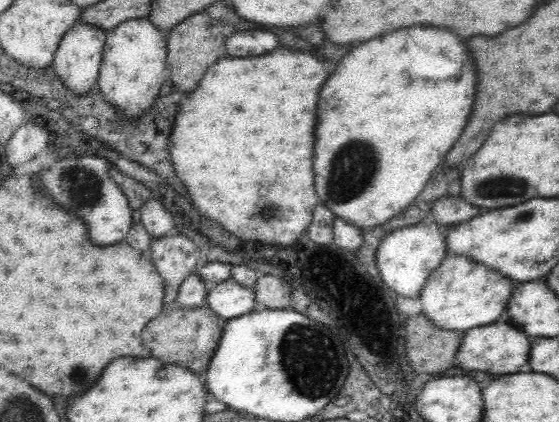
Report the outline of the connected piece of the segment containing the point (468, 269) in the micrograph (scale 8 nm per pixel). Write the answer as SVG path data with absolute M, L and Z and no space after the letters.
M447 255L438 267L429 277L422 291L420 291L420 300L422 301L422 315L426 315L434 325L442 330L456 330L465 332L473 327L490 325L503 318L510 297L512 297L512 287L515 285L508 277L498 271L473 261L470 257L464 255Z

